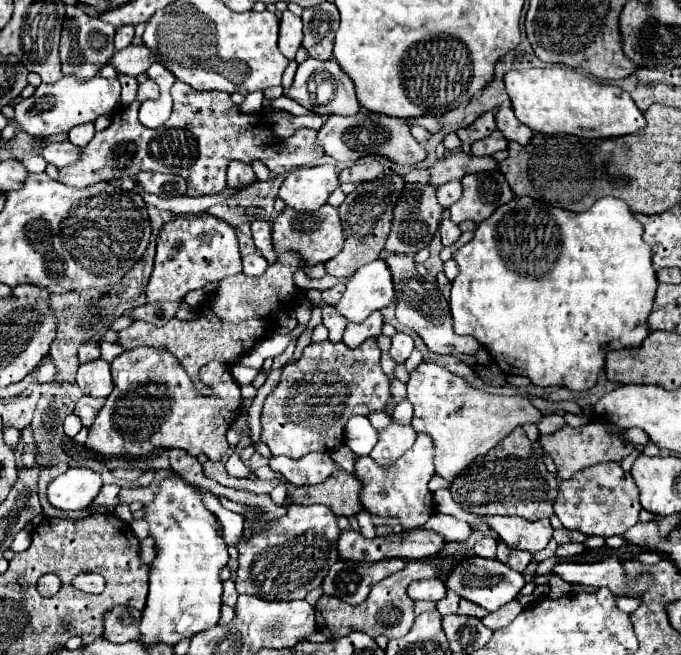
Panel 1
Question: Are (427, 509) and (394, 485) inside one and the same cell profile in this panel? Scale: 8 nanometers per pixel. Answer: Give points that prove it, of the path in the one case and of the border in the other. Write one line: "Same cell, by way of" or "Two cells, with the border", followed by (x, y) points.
Same cell, by way of (410, 496)

